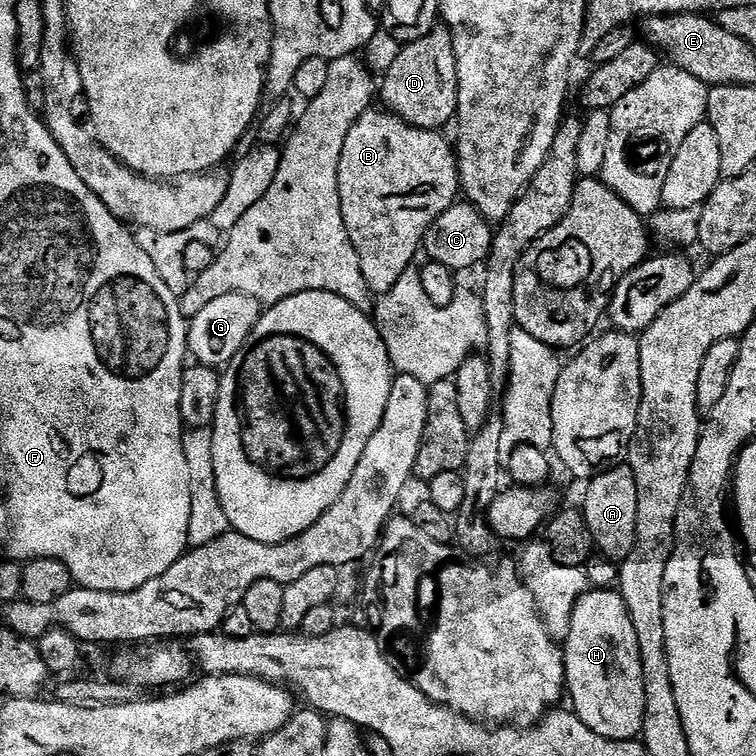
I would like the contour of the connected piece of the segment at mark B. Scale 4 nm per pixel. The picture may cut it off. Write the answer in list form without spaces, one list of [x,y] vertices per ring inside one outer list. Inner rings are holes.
[[[373,106],[364,112],[354,126],[350,126],[350,134],[346,134],[346,142],[342,146],[342,162],[338,162],[338,198],[342,206],[342,222],[346,222],[346,230],[350,234],[350,242],[358,254],[358,266],[362,266],[362,274],[366,277],[366,286],[370,286],[373,294],[383,294],[394,290],[394,282],[405,279],[409,275],[408,267],[412,259],[422,252],[424,235],[430,230],[430,226],[439,216],[446,214],[448,207],[457,203],[461,195],[460,165],[456,162],[456,154],[449,137],[443,131],[431,128],[415,128],[413,124],[406,123],[401,116],[389,112],[380,106]]]

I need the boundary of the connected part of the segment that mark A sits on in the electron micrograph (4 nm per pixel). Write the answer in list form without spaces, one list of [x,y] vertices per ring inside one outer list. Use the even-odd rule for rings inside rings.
[[[612,466],[591,477],[587,484],[582,511],[593,536],[595,551],[607,560],[622,562],[630,550],[634,550],[638,530],[638,482],[634,482],[634,470],[626,466]]]

